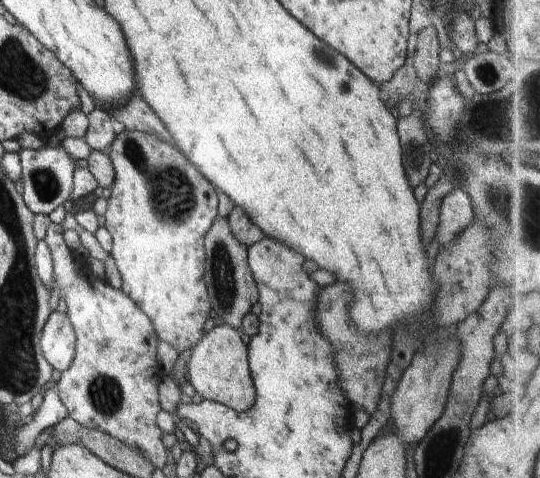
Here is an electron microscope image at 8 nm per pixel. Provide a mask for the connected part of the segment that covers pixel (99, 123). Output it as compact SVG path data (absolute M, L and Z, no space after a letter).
M95 107L88 114L88 128L85 131L85 142L89 144L91 151L101 152L111 148L117 138L118 127L108 112Z

